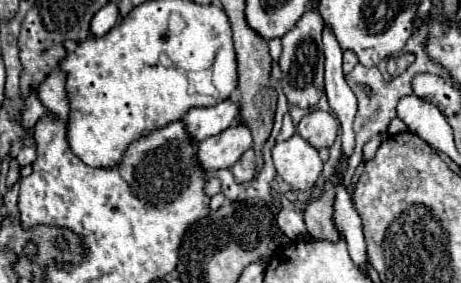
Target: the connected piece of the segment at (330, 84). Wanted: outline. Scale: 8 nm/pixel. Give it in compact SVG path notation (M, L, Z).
M328 27L324 29L322 41L324 41L324 57L326 57L326 63L324 63L326 97L328 97L330 109L342 123L342 153L350 157L354 149L352 121L356 115L356 97L342 73L342 49Z

